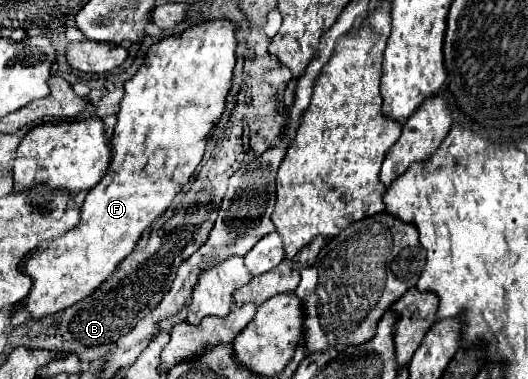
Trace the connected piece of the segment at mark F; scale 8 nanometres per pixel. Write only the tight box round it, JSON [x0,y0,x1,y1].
[21,19,237,319]

